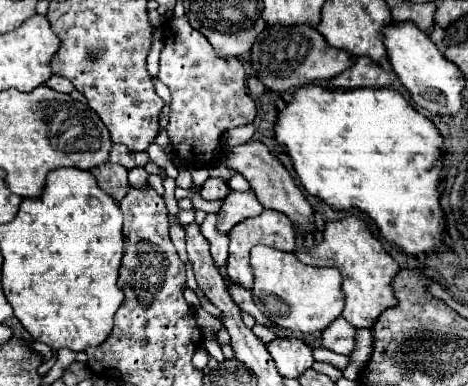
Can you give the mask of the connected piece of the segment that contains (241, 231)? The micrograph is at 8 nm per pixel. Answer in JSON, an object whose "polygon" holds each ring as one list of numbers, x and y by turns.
{"polygon":[[263,210,259,216,247,218,245,222,237,224,227,236,231,240,229,260,227,260,227,278,229,278,229,282,243,286,247,290,253,288,253,272,251,272,251,266,249,266,249,252,251,252,253,246,265,244,265,246,271,246,271,248,279,248,283,252,295,250,295,230,291,226,291,220,285,214,275,212,275,210]]}

